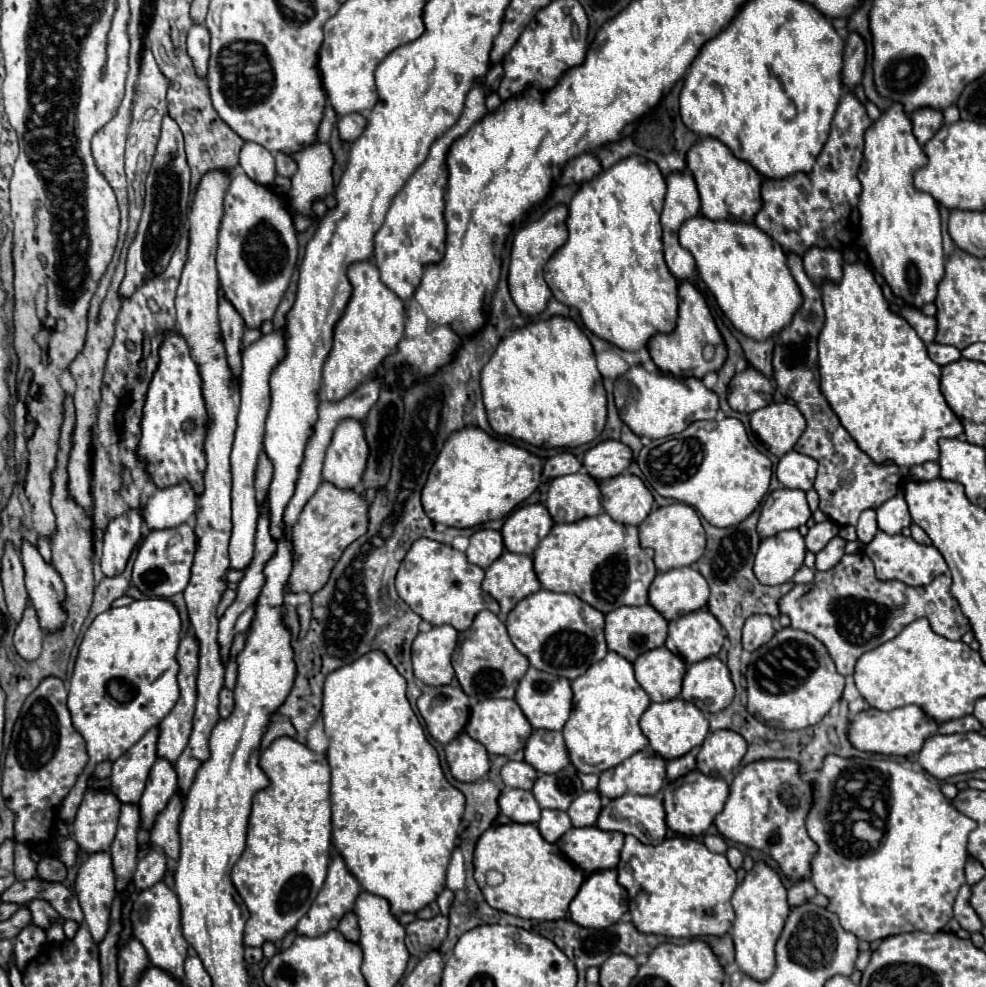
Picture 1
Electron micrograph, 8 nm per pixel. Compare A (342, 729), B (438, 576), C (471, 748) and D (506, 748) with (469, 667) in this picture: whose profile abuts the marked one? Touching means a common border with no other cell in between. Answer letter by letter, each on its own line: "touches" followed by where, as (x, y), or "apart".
A: apart
B: touches (475, 616)
C: apart
D: touches (493, 697)

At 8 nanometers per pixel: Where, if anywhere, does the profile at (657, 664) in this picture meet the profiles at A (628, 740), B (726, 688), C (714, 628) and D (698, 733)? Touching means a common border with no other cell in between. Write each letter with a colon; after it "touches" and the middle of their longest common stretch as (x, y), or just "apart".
A: touches (639, 683)
B: touches (682, 680)
C: touches (676, 654)
D: touches (666, 700)

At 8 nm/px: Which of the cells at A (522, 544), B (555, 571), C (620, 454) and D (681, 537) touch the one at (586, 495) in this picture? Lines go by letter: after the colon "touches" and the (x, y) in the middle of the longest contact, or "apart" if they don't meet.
A: touches (549, 513)
B: touches (579, 519)
C: touches (591, 476)
D: apart

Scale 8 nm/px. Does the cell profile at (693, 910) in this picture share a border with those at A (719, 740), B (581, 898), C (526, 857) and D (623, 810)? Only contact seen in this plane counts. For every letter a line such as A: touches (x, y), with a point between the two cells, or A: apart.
A: apart
B: touches (623, 888)
C: apart
D: touches (642, 842)

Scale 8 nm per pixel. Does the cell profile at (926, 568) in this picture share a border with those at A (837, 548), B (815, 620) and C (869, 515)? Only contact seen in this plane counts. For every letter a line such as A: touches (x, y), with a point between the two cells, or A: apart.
A: apart
B: touches (895, 579)
C: touches (872, 538)

